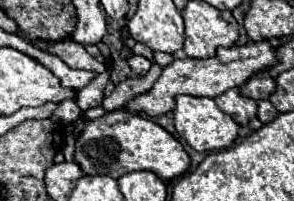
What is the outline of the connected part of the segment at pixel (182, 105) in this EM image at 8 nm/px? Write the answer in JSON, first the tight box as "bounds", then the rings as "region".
{"bounds":[174,95,240,151],"region":[[[178,95],[176,97],[176,109],[174,109],[174,125],[178,135],[196,151],[222,151],[228,149],[240,131],[240,125],[224,113],[214,99],[210,97],[190,97],[190,95]]]}

